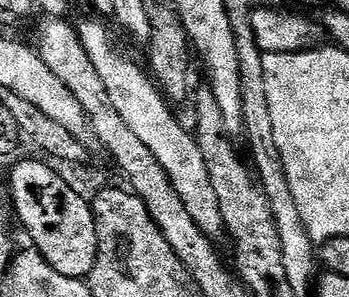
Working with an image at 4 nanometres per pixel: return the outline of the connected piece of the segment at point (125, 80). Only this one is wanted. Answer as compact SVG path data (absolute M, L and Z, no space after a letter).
M92 18L76 24L77 35L81 39L83 49L87 51L87 57L91 57L91 65L95 65L95 70L99 73L99 78L103 81L104 88L107 89L107 97L111 97L111 105L115 105L119 117L123 117L123 121L127 121L127 129L131 129L135 133L135 137L139 137L139 141L143 141L143 145L147 145L147 149L151 151L151 157L155 157L155 161L159 163L163 173L169 178L175 193L179 195L179 201L183 203L183 209L187 209L187 214L191 217L191 221L195 221L195 225L199 227L210 241L217 241L217 238L222 238L225 222L223 221L223 213L219 213L219 201L216 199L215 189L211 185L211 176L207 174L207 161L203 161L203 153L199 153L199 145L196 138L190 132L188 135L185 132L184 125L173 116L171 111L173 109L165 96L157 90L157 85L153 82L148 70L142 64L140 67L139 64L132 63L113 44L112 39L109 37L108 29L101 24L104 22L100 18Z

